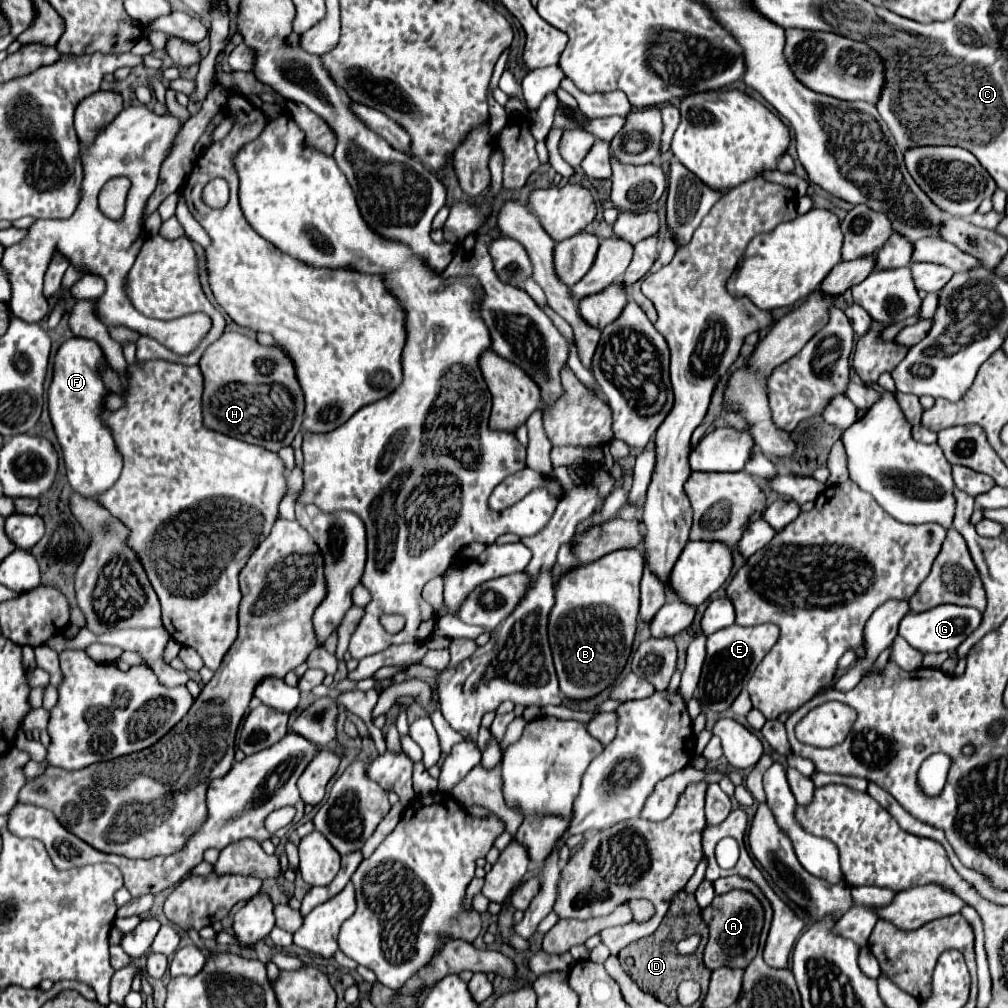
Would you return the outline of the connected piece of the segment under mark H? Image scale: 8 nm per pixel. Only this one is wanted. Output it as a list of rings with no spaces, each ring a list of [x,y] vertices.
[[[225,331],[199,359],[205,379],[203,425],[211,431],[279,451],[291,445],[303,421],[303,391],[295,377],[291,359],[279,349],[267,349],[255,339]]]

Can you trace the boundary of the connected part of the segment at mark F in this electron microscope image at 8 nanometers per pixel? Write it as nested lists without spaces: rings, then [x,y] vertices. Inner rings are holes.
[[[77,337],[67,339],[55,355],[53,381],[47,393],[49,415],[59,445],[63,447],[69,483],[73,491],[83,497],[95,497],[97,493],[109,489],[117,481],[123,467],[123,457],[115,447],[111,431],[99,419],[103,399],[107,395],[107,389],[97,373],[99,361],[103,361],[103,351],[95,341]]]

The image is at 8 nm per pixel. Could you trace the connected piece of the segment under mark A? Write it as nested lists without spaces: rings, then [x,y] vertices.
[[[731,891],[725,895],[715,895],[713,903],[701,913],[709,927],[709,941],[703,951],[703,961],[707,969],[719,967],[739,967],[745,969],[757,955],[759,933],[763,927],[763,907],[747,891]]]

